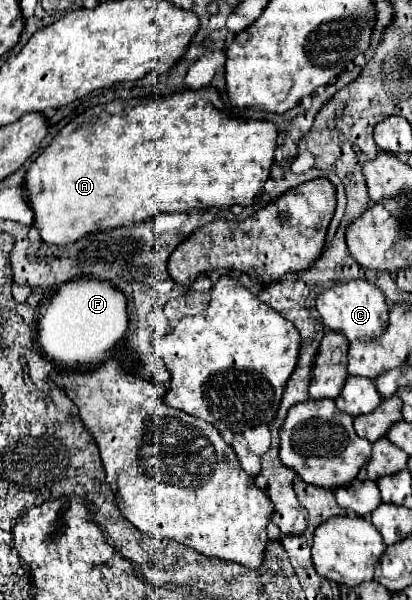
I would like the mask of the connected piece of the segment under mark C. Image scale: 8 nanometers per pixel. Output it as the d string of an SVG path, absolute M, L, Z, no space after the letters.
M350 280L346 284L336 284L328 288L318 296L316 310L328 330L346 336L350 342L364 340L364 338L368 340L378 338L388 326L388 312L390 312L386 304L386 296L372 282L364 282L364 280Z

